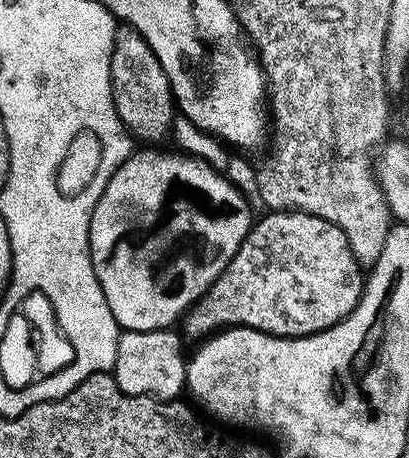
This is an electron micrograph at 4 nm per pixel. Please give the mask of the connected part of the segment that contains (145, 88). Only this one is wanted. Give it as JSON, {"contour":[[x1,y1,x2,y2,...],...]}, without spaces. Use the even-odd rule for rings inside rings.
{"contour":[[122,26,114,33,112,58,110,59,110,81,112,82,112,98,116,106,116,114,127,132,135,141,147,140,147,145,154,146,157,140,171,135,176,117,176,101,168,74,164,74,164,66,160,66,160,58,152,54,152,46,136,29]]}

